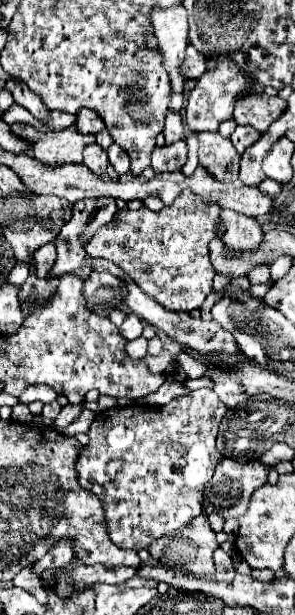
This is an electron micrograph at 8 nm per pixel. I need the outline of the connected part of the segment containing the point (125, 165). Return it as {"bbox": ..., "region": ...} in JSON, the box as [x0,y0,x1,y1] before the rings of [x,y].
{"bbox":[109,144,129,174],"region":[[[113,144],[109,150],[109,162],[111,166],[115,168],[117,174],[127,174],[129,172],[129,154],[119,146],[119,144]]]}

